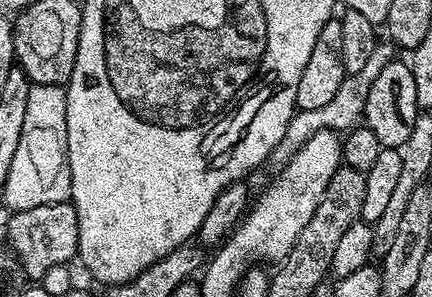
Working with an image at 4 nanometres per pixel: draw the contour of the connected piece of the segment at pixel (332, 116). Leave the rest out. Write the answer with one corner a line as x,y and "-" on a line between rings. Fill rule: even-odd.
390,42
376,43
373,55
370,56
369,62
363,69
357,70
357,74
346,76
341,82
340,88
337,89
336,96
331,99
327,105
321,106
321,110
305,110
304,112
296,111
291,117
289,126
285,130
285,138
275,147
273,156
279,162
285,162
295,151
313,134
318,132
337,132
346,133
348,130
356,127
363,120
363,111
365,110
365,98
369,98
369,86
373,86
373,78
381,74
381,70
389,61
396,59
397,49

